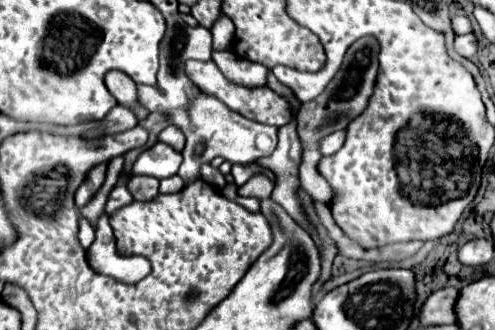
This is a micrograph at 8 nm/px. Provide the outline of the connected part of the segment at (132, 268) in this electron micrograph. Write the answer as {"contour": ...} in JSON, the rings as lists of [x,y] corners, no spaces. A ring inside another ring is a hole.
{"contour":[[[105,214],[99,216],[97,236],[87,251],[87,260],[99,274],[113,276],[121,282],[139,282],[151,272],[151,262],[147,258],[118,254],[116,242],[113,240],[113,230]],[[93,255],[97,255],[98,258],[94,258]]]}

